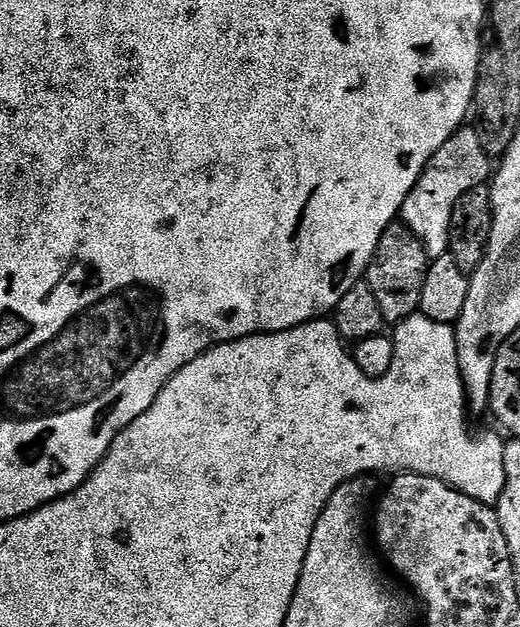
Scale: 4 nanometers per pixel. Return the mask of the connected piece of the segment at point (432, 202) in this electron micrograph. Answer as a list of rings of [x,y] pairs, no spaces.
[[[463,127],[456,130],[452,139],[432,155],[432,159],[424,167],[416,187],[404,199],[404,207],[400,214],[401,224],[406,225],[416,239],[424,247],[427,258],[445,257],[450,252],[450,228],[452,227],[452,211],[456,203],[460,203],[460,195],[472,191],[472,187],[487,184],[492,177],[492,158],[480,144],[477,128]]]

